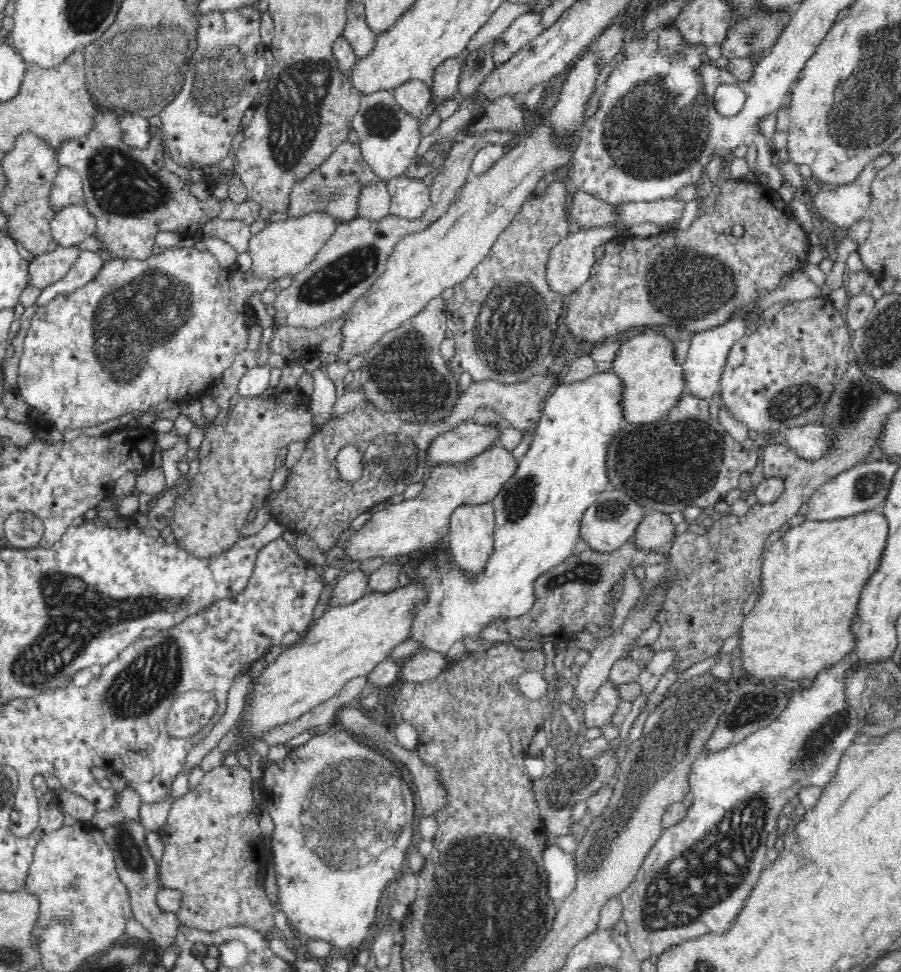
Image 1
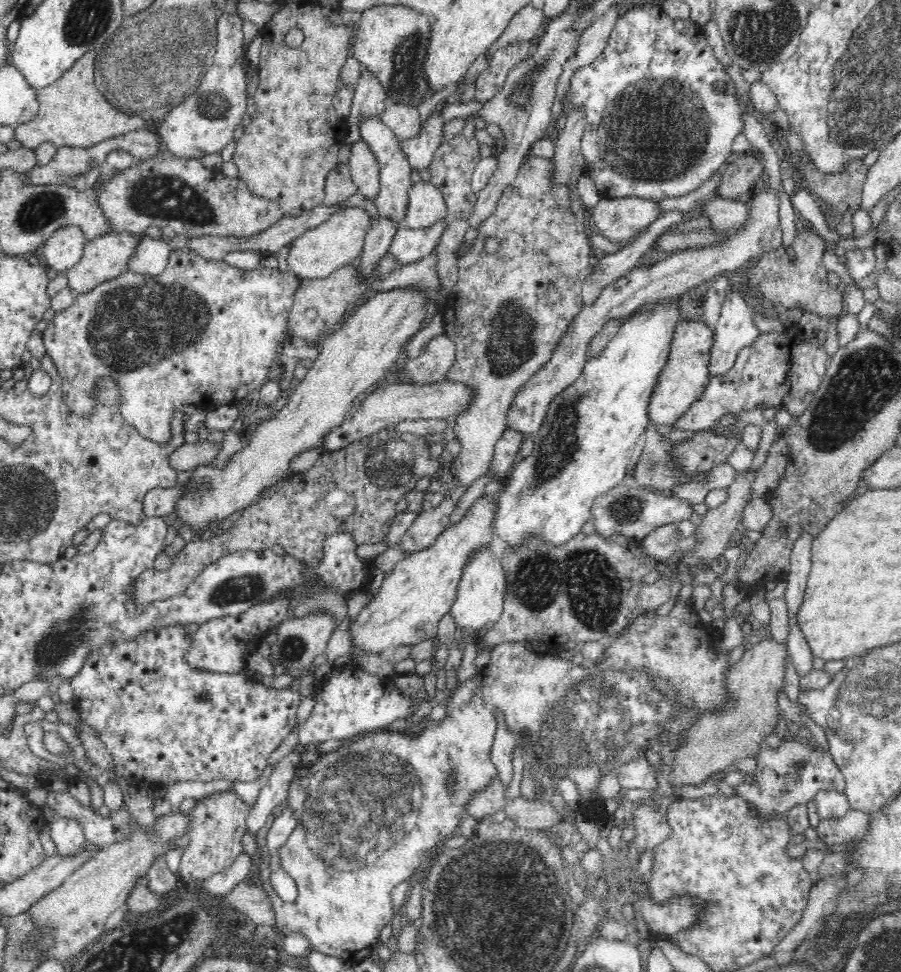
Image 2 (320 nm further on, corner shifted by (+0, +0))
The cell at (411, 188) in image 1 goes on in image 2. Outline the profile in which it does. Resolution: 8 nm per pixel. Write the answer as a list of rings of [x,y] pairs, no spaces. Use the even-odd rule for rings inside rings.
[[[431,182],[413,184],[408,196],[404,226],[409,229],[425,229],[438,221],[450,220],[445,198]]]

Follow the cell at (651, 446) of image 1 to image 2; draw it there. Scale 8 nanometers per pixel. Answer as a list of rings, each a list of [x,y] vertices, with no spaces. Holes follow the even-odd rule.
[[[652,423],[646,429],[644,436],[644,448],[642,456],[638,460],[634,480],[639,485],[654,486],[658,490],[672,490],[676,484],[690,484],[683,474],[680,474],[679,466],[670,462],[670,444],[662,442],[662,436],[652,430]]]

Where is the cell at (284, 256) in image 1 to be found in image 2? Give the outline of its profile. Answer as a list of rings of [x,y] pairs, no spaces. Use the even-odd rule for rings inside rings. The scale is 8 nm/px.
[[[346,207],[338,211],[326,222],[312,230],[307,230],[302,236],[295,239],[286,261],[288,271],[302,279],[324,280],[330,273],[356,263],[362,254],[365,236],[370,230],[372,221],[368,212],[359,207]]]

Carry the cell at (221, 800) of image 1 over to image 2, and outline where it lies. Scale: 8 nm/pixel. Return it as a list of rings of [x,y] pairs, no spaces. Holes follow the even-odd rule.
[[[234,790],[215,793],[193,802],[189,807],[189,844],[184,849],[179,867],[181,883],[203,882],[213,874],[228,869],[243,854],[242,836],[247,832],[246,820],[250,810]]]

